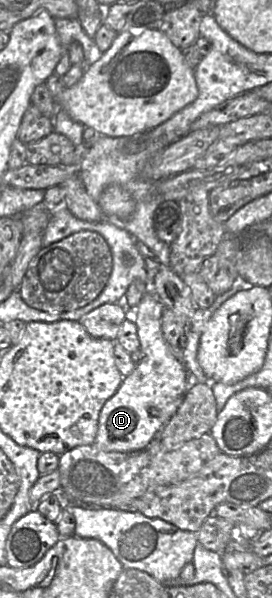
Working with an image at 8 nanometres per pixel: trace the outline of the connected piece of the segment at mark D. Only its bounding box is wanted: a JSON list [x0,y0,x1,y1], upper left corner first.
[95,292,191,452]

